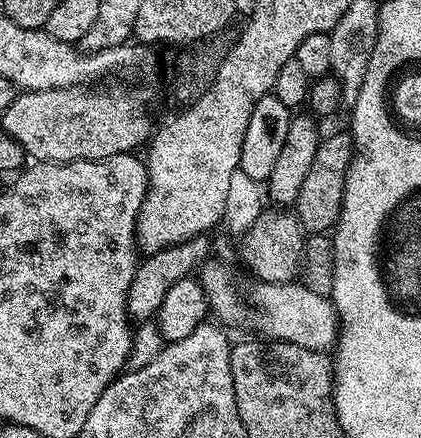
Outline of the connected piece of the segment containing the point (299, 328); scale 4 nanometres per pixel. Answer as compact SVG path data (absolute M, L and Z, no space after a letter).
M290 283L287 285L266 285L258 284L257 309L262 313L261 325L265 328L264 336L275 341L290 341L299 347L329 351L337 344L339 326L337 323L337 312L329 297L315 295L315 291L309 288L308 284Z

